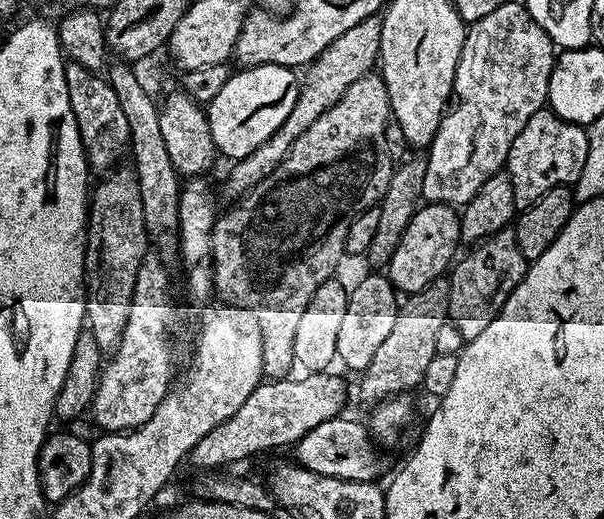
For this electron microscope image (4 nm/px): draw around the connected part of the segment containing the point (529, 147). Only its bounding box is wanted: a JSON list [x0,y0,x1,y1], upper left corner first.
[504,107,586,210]

